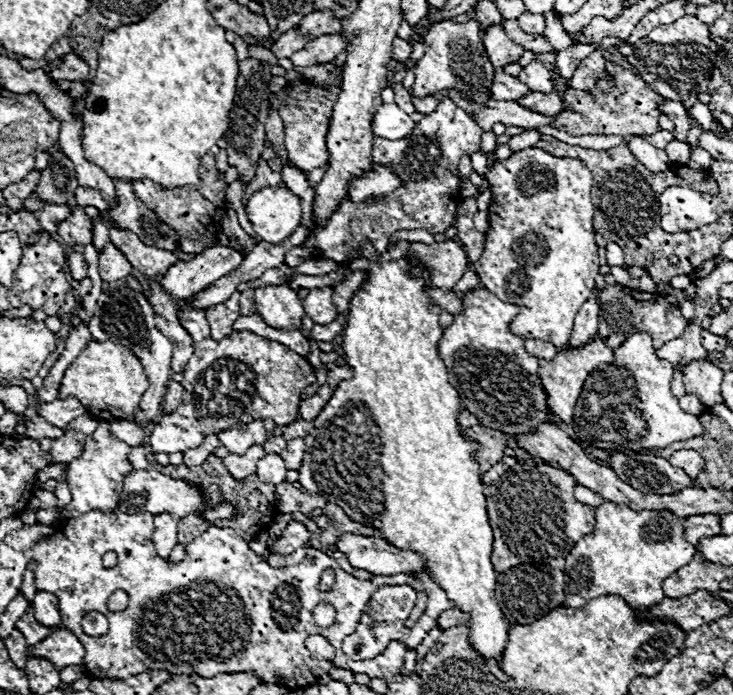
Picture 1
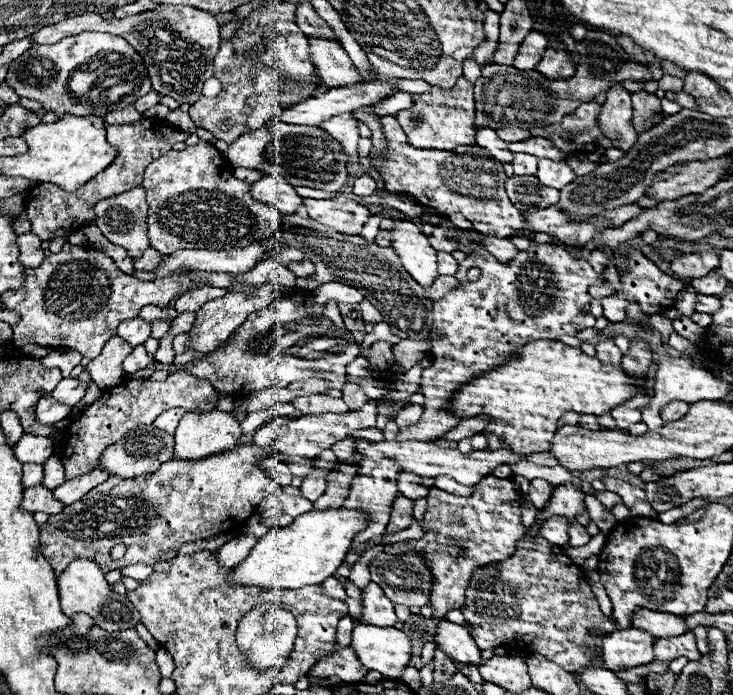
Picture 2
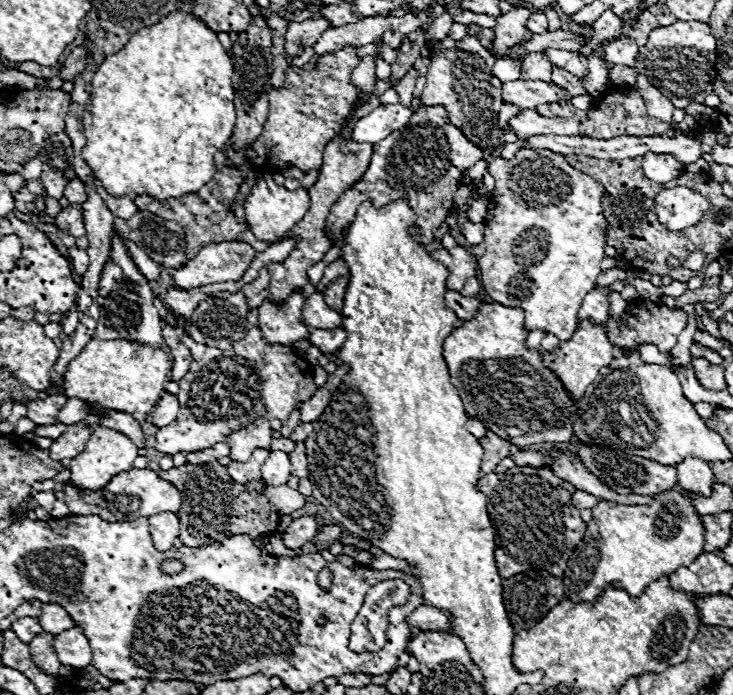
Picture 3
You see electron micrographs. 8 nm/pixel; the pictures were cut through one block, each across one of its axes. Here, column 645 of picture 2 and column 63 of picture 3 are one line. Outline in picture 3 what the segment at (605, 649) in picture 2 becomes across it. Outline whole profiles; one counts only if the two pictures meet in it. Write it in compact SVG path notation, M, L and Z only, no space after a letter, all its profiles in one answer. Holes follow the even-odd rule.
M74 626L72 630L64 630L64 634L54 636L52 650L56 650L56 654L64 666L72 666L72 668L80 668L80 670L90 666L92 650L90 650L90 642L84 636L80 626Z

